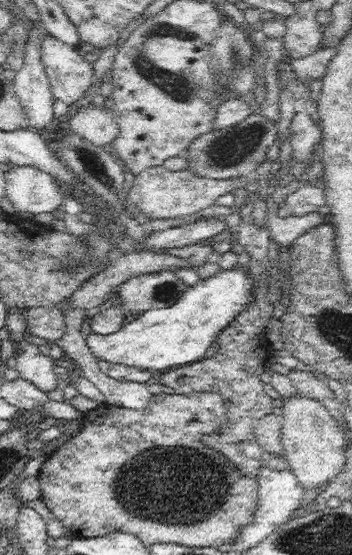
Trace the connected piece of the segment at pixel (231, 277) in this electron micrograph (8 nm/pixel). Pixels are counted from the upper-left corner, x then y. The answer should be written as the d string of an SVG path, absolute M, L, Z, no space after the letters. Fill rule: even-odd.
M233 267L232 270L219 270L211 277L199 279L195 285L187 287L178 302L171 306L166 306L160 309L149 309L138 315L128 323L108 335L98 335L92 332L86 338L86 344L90 348L91 355L94 355L96 360L104 360L110 363L118 363L126 366L134 366L142 370L150 372L160 371L161 369L173 369L174 367L183 366L193 361L198 361L204 358L206 351L211 345L215 345L219 333L230 325L230 321L234 317L238 317L238 313L242 309L246 309L253 302L254 278L250 278L246 274L246 268Z

